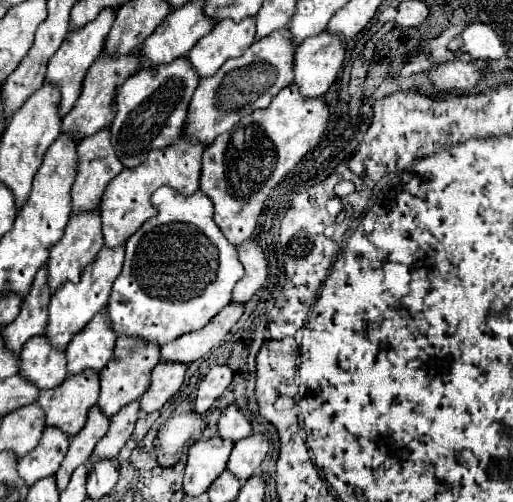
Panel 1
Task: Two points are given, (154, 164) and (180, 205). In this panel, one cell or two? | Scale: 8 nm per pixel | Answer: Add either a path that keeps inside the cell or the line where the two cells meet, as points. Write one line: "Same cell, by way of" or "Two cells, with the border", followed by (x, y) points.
Two cells, with the border (152, 197), (154, 192), (162, 186), (169, 186), (178, 194), (183, 194), (184, 196), (194, 195), (195, 192)

